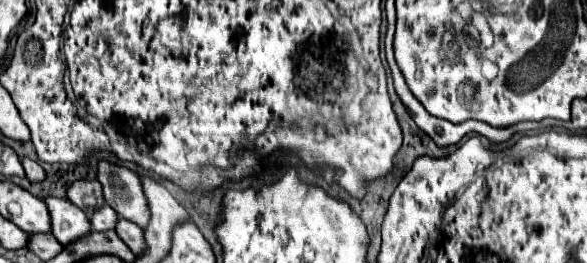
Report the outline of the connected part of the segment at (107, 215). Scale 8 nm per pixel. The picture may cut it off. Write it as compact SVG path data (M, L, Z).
M109 205L101 207L101 211L95 211L91 215L91 223L93 223L93 229L95 231L109 231L109 229L115 229L119 221L119 215L115 209L111 209Z

